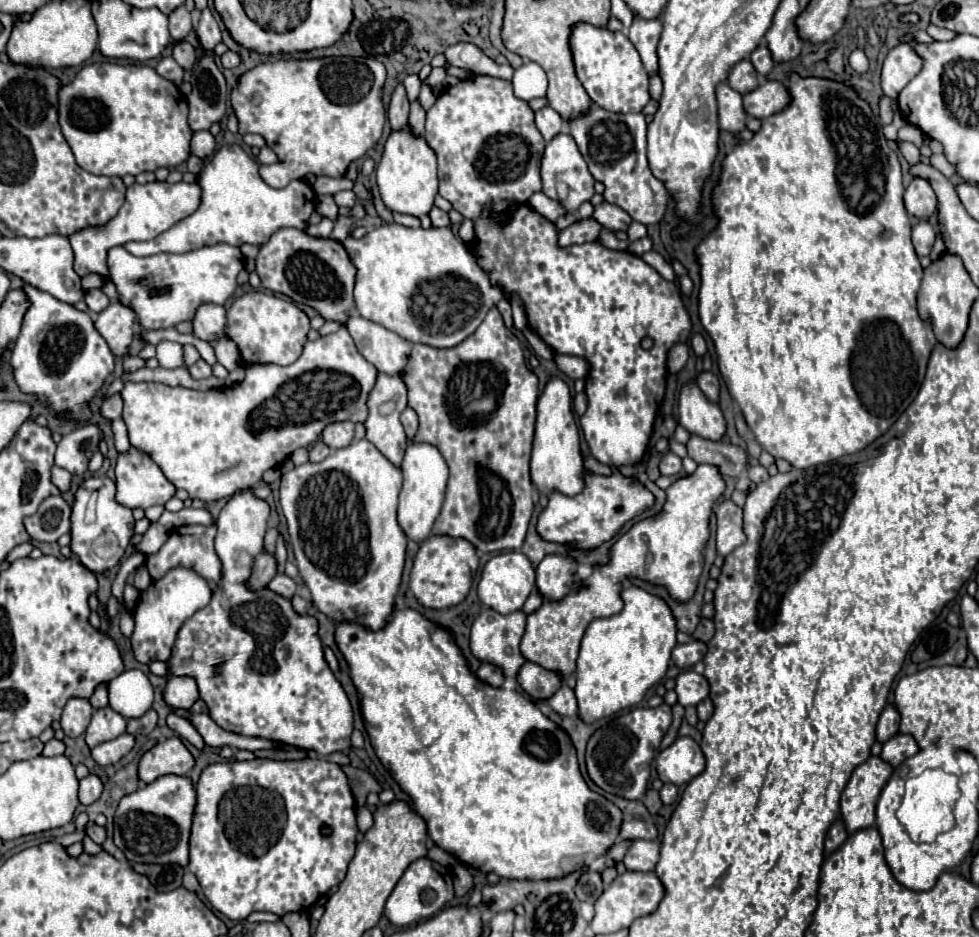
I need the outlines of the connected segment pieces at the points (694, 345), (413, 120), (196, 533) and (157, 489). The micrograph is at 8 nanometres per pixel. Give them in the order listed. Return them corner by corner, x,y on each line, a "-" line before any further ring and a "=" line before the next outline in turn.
692,334
692,337
690,338
690,346
697,356
701,358
705,356
707,352
707,346
704,338
700,334
=
413,102
413,104
411,104
409,130
411,130
413,136
423,136
423,132
425,132
425,110
421,108
419,102
=
185,526
185,528
173,530
169,534
169,540
161,546
159,554
153,554
153,556
149,556
145,560
151,578
159,580
169,570
173,570
177,566
183,566
183,568
195,570
205,580
219,584
219,580
221,580
221,560
219,560
219,556
213,550
213,538
215,538
215,526
=
131,448
129,454
121,454
115,466
115,500
127,508
143,508
165,504
175,496
175,486
163,478
163,472
147,454

